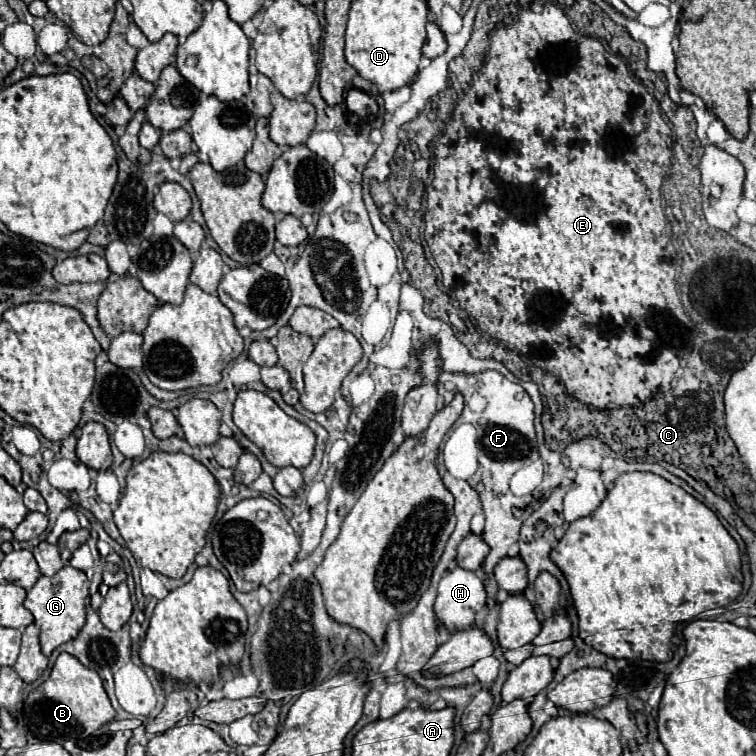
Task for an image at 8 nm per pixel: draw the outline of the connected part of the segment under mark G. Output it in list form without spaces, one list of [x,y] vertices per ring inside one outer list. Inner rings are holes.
[[[62,567],[52,577],[40,577],[36,585],[28,591],[24,599],[24,607],[32,611],[34,623],[40,627],[40,645],[42,653],[50,655],[58,645],[72,641],[76,633],[84,627],[84,615],[86,615],[86,601],[88,601],[88,587],[90,581],[84,575],[84,571],[74,567]]]

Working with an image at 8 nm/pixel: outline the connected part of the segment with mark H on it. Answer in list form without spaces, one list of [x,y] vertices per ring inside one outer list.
[[[456,567],[438,583],[434,613],[450,633],[456,633],[460,629],[470,629],[475,624],[477,611],[485,604],[484,583],[474,571]]]

